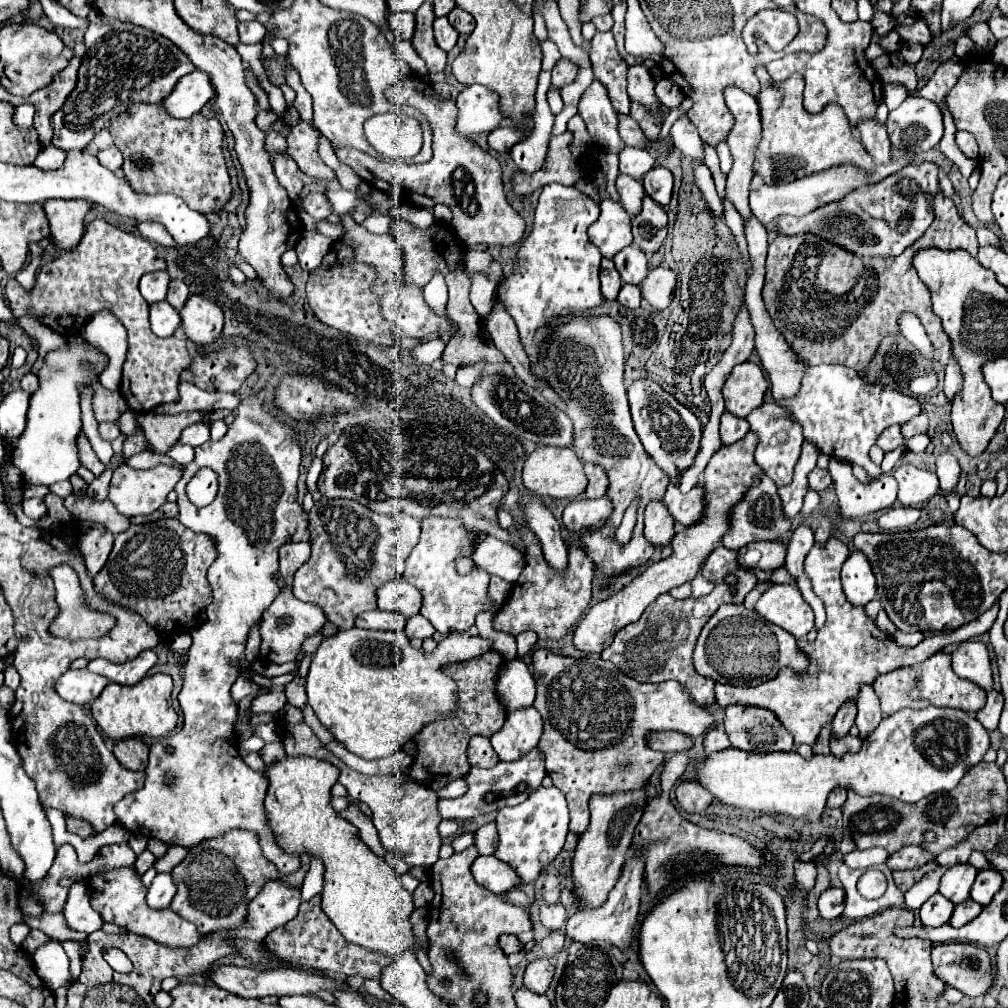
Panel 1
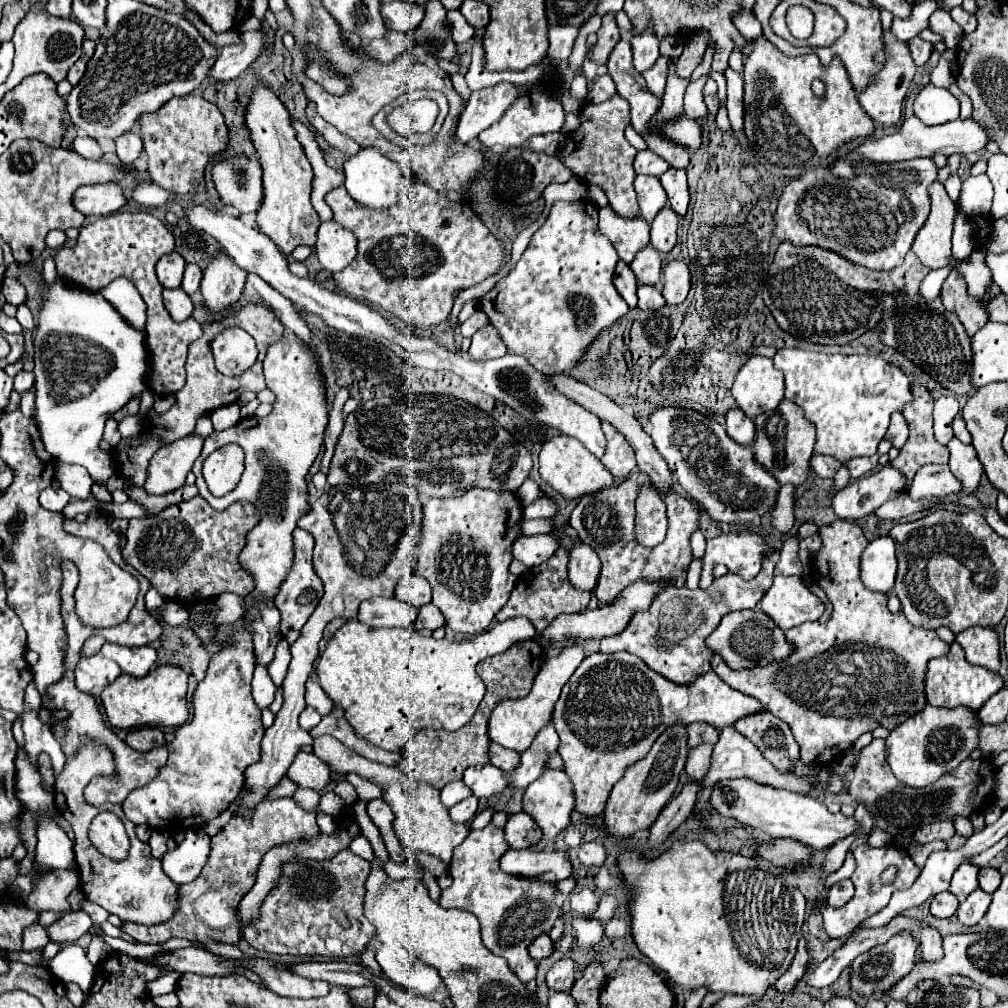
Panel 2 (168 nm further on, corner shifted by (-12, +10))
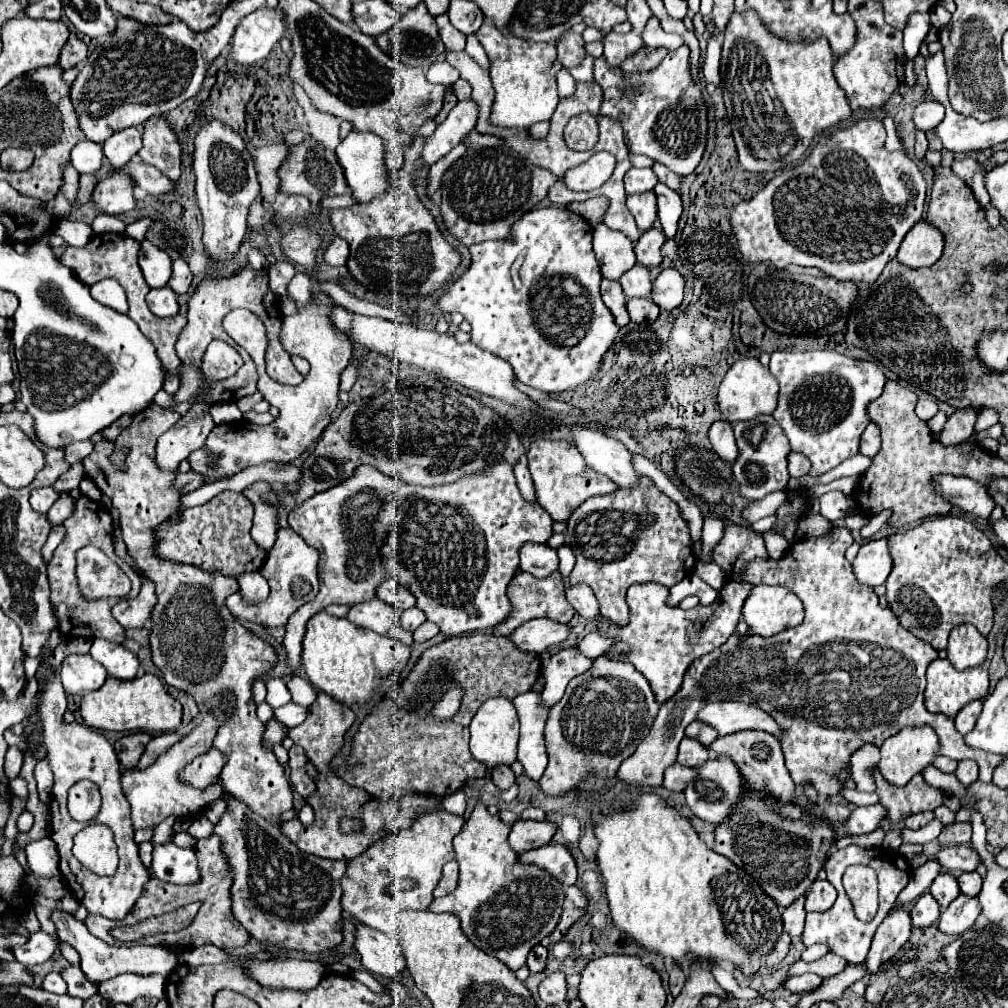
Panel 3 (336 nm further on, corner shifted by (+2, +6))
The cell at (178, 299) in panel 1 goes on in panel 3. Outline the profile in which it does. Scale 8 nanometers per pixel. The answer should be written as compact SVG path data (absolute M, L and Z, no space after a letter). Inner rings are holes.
M175 260L175 262L173 262L173 274L171 274L171 280L169 280L167 286L169 286L175 294L183 296L183 294L189 290L191 280L193 280L193 274L191 274L187 262L185 262L185 260Z

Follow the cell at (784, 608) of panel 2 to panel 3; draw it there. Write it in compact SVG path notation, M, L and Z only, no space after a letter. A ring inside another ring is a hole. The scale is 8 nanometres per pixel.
M753 586L743 606L743 618L753 634L773 636L803 622L803 602L783 586Z

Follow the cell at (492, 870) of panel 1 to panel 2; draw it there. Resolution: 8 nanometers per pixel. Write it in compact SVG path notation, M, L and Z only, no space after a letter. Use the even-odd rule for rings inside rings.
M509 850L501 858L501 866L507 874L537 878L547 882L559 882L571 878L573 866L567 852L545 850Z

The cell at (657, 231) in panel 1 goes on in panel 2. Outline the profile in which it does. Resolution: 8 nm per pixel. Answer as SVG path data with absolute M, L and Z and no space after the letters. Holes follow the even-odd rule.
M665 206L655 216L655 220L651 224L651 246L657 252L667 254L673 250L673 246L677 242L677 222L679 222L679 216L669 206Z

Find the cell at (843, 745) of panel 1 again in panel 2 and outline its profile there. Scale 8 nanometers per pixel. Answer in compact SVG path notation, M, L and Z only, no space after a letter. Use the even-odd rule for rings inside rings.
M873 740L867 748L861 750L857 768L853 770L853 776L849 778L849 794L857 802L865 802L875 826L889 832L889 834L901 834L911 836L919 824L943 820L953 816L971 816L987 798L987 784L985 776L991 774L995 782L995 768L991 770L991 762L985 758L979 760L963 760L955 770L943 774L935 784L927 788L909 788L903 786L891 772L887 764L887 752L885 752L885 740Z

